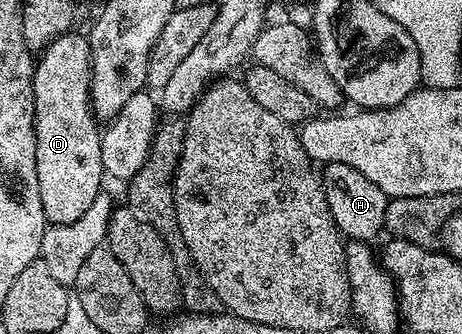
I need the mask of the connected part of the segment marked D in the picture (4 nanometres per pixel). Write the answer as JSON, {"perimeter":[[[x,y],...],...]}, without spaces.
{"perimeter":[[[77,30],[56,36],[41,50],[33,65],[33,125],[35,126],[35,174],[39,174],[39,198],[43,198],[43,214],[49,224],[79,222],[91,202],[103,190],[103,154],[97,118],[89,101],[91,84],[91,50],[88,39]]]}

